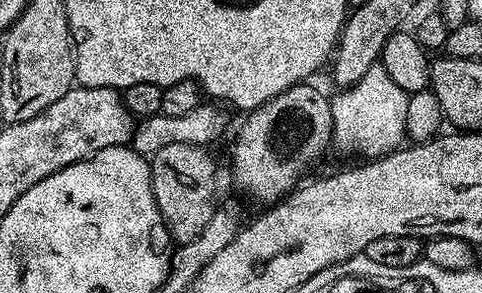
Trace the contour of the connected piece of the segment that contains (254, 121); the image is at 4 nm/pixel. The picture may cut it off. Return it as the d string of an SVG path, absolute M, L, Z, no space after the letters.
M310 82L298 83L285 93L265 101L257 110L250 112L247 119L239 127L239 136L235 139L235 152L231 155L231 163L235 166L235 183L251 199L262 205L274 205L287 198L300 186L303 174L314 165L333 143L333 113L331 99L323 96Z

